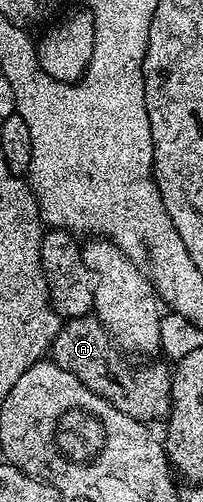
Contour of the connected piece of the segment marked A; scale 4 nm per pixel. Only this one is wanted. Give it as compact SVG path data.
M85 316L69 318L61 325L58 336L54 336L52 341L50 358L58 364L58 368L66 368L66 372L78 376L78 380L82 380L90 392L114 404L118 412L126 412L126 416L145 424L152 424L155 418L163 419L172 404L172 375L169 367L156 362L149 370L136 370L132 374L119 353L121 351L99 320L95 316Z

